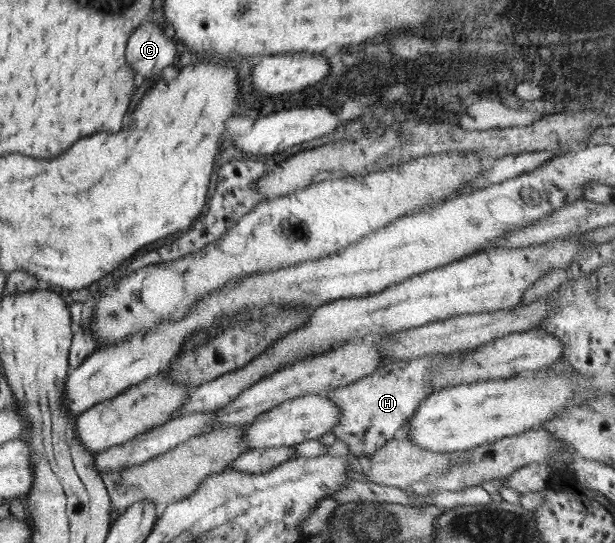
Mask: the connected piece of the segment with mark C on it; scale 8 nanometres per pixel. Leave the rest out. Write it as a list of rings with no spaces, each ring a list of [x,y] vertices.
[[[149,21],[131,35],[125,57],[139,75],[151,77],[163,67],[172,65],[177,51],[176,44],[161,25]]]

